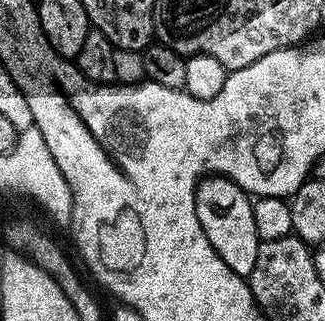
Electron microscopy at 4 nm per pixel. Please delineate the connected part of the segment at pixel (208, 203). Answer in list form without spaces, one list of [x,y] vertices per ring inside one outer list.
[[[211,174],[198,184],[194,201],[196,218],[200,218],[200,226],[204,226],[204,234],[208,234],[213,249],[230,270],[248,278],[256,264],[256,255],[261,244],[256,234],[256,221],[252,218],[251,197],[228,177]]]

